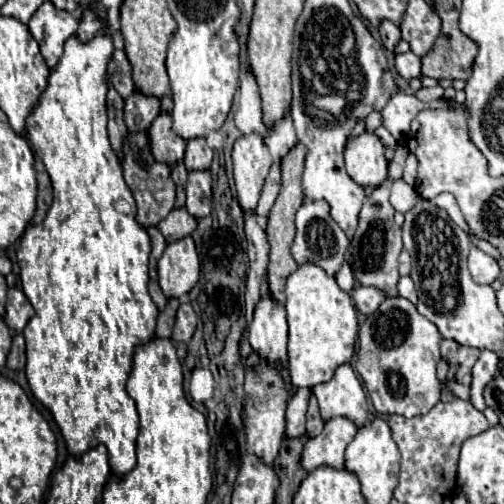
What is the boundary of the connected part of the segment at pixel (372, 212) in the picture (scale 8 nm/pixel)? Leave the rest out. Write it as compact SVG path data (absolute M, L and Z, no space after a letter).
M386 185L376 187L366 199L360 213L360 225L348 247L348 261L352 265L354 279L360 285L374 285L382 289L388 297L396 297L398 295L396 285L400 279L398 255L402 251L402 233L400 227L394 223L394 207L390 205L388 199L390 199L390 189Z

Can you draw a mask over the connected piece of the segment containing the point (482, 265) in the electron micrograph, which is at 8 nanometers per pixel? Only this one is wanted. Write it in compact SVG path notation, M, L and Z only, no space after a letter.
M476 247L470 249L468 267L470 267L472 279L474 279L476 283L490 285L490 283L494 283L494 281L500 277L500 267L498 267L498 263L496 263L490 255L482 253L482 251L476 249Z

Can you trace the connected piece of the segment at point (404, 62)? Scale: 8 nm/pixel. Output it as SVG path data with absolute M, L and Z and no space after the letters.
M412 51L396 55L396 71L404 77L404 79L412 79L412 77L420 77L420 57L414 55Z

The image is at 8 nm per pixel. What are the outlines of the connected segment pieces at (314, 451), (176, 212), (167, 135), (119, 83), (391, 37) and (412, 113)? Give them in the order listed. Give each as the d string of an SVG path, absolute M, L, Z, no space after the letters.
M334 417L326 421L318 437L308 439L302 451L302 465L306 471L318 465L332 465L336 469L344 467L344 451L348 443L356 437L358 425L346 417Z
M178 207L178 209L172 209L172 213L168 213L168 217L164 217L158 223L158 229L166 237L166 241L172 243L172 241L178 241L180 237L190 235L196 229L196 225L198 221L186 211L186 207Z
M160 113L150 125L152 137L152 153L160 157L160 161L168 161L174 165L178 159L184 157L186 141L172 131L172 117L168 113Z
M122 49L114 51L110 63L108 63L108 79L112 87L126 99L134 93L134 81L132 81L132 67L128 63L128 57Z
M382 21L380 23L380 39L382 39L386 49L394 51L396 43L400 41L400 29L392 21Z
M396 93L388 101L388 105L382 109L384 127L400 141L410 131L412 119L424 109L424 103L418 101L414 95Z

